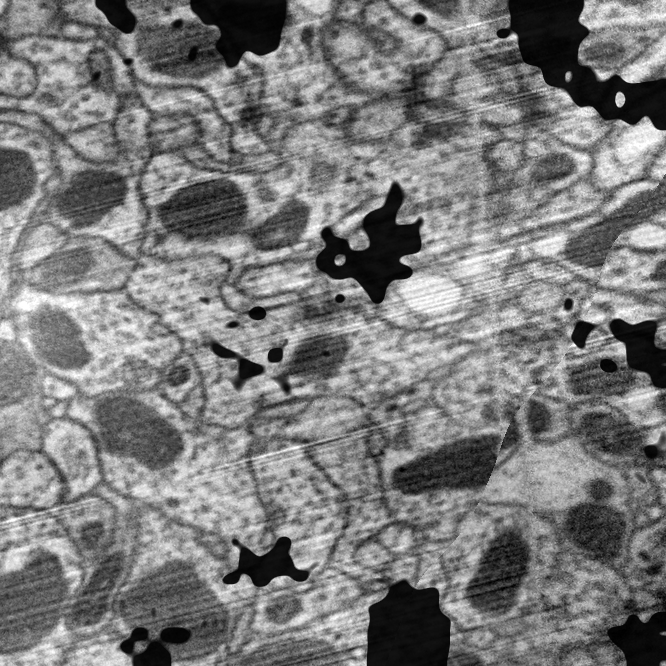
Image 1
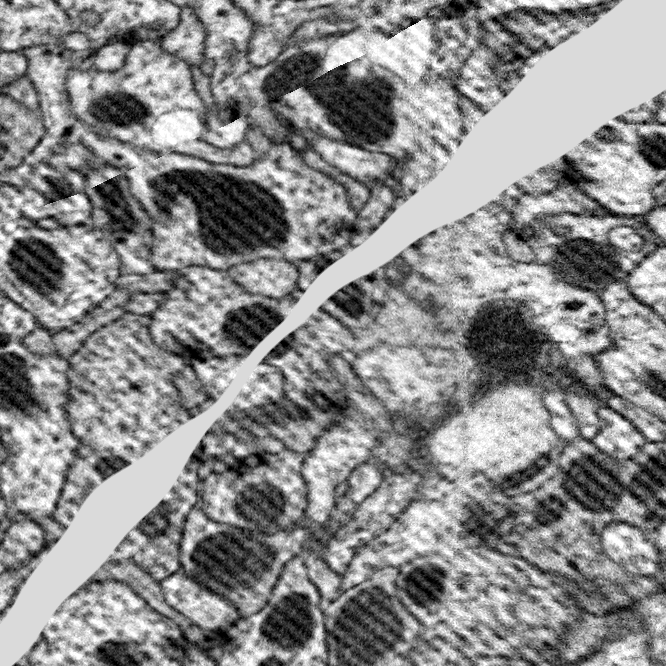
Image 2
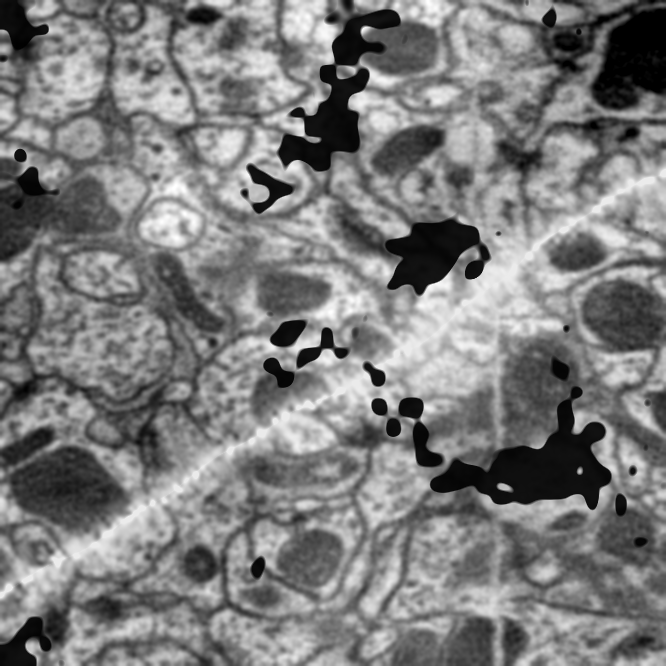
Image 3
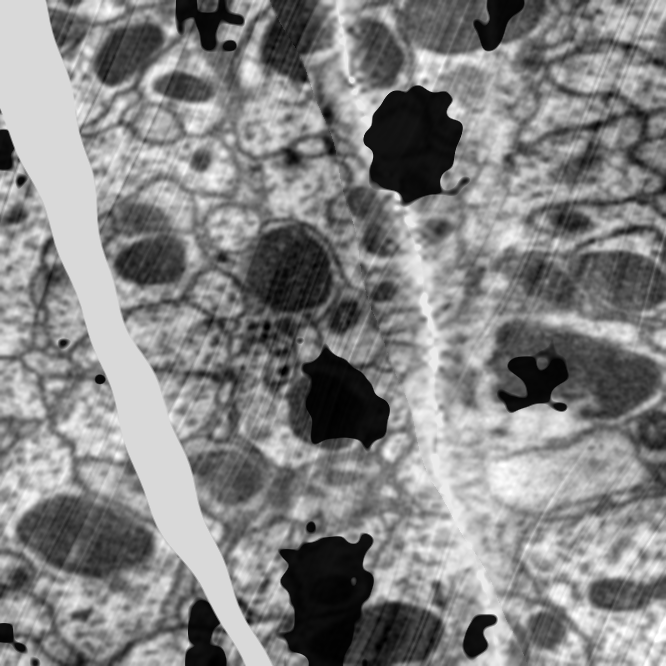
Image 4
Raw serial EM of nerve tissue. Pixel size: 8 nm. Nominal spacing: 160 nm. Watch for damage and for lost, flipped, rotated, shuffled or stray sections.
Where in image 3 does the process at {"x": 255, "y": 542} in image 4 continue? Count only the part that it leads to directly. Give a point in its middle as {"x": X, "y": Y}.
{"x": 248, "y": 589}

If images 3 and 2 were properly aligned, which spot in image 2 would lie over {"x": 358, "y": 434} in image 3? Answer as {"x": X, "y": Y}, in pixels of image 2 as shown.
{"x": 308, "y": 382}

